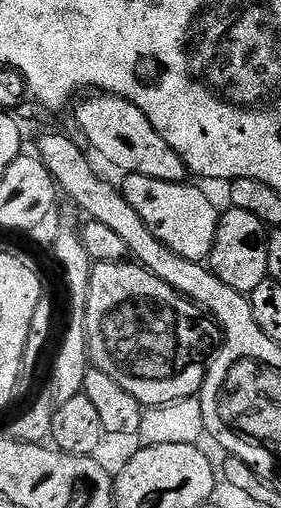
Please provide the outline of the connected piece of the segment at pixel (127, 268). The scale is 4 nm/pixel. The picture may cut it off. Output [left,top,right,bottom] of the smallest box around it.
[83,261,217,409]

